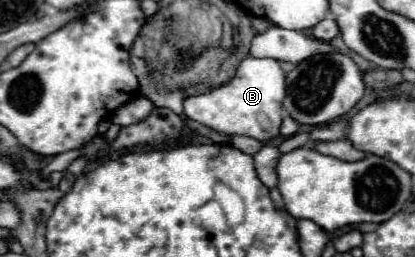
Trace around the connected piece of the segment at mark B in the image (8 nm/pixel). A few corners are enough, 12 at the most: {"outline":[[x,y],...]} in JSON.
{"outline":[[247,56],[185,116],[267,142],[285,116],[285,72]]}

